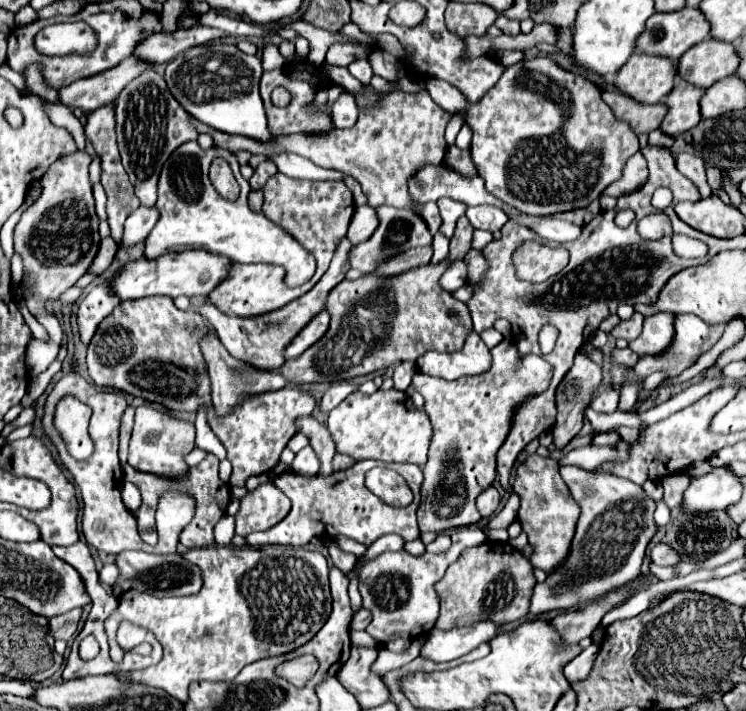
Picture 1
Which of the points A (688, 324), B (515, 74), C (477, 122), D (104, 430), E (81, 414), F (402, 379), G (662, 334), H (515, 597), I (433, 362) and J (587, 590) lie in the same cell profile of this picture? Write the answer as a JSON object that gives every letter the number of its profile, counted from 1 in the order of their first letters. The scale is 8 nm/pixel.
{"A":1,"B":2,"C":2,"D":3,"E":4,"F":5,"G":6,"H":7,"I":8,"J":9}

